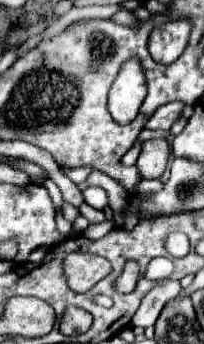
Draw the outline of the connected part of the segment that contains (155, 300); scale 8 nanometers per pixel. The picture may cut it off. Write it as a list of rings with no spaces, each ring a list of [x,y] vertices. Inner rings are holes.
[[[165,281],[165,285],[153,287],[153,289],[145,295],[145,299],[141,301],[141,307],[139,307],[137,313],[133,315],[131,325],[133,325],[133,327],[137,327],[137,325],[139,325],[139,327],[151,327],[151,325],[155,325],[155,321],[157,321],[161,309],[165,307],[165,303],[167,303],[169,299],[177,297],[179,291],[181,291],[179,281]]]

